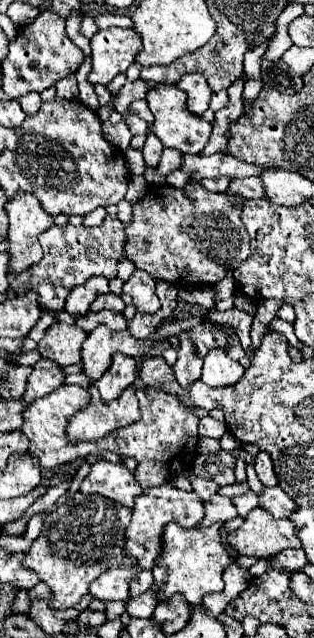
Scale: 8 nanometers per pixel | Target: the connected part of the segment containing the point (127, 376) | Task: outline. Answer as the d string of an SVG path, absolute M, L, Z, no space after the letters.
M115 353L111 367L99 381L95 381L95 387L99 389L103 401L111 401L117 399L123 393L123 389L127 389L135 381L135 377L137 377L135 359L123 353Z

